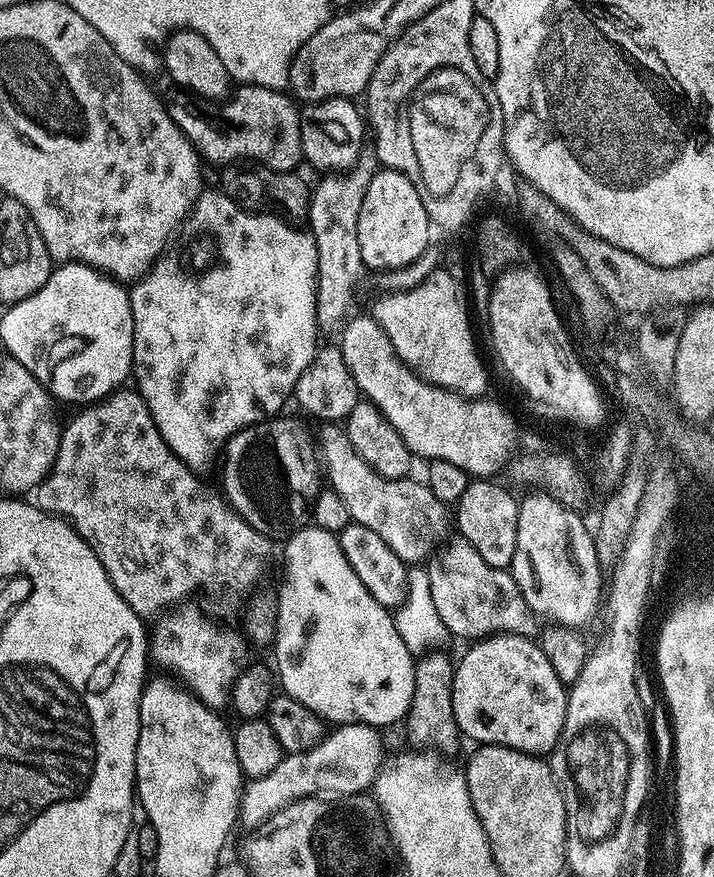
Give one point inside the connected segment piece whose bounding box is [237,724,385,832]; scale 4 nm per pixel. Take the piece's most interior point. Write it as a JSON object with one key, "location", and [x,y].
{"location":[346,761]}

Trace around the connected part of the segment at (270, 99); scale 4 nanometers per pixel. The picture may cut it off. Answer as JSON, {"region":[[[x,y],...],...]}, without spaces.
{"region":[[[246,84],[237,89],[219,102],[194,96],[187,90],[176,90],[172,97],[167,97],[166,107],[170,118],[207,163],[209,160],[215,166],[223,166],[233,162],[255,162],[279,172],[293,171],[297,167],[295,164],[302,160],[301,113],[298,108],[296,112],[297,105],[283,91],[274,88]]]}

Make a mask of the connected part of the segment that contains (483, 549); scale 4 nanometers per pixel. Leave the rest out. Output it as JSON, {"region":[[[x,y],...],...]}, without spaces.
{"region":[[[492,478],[469,479],[466,491],[454,506],[456,529],[466,542],[482,556],[483,561],[492,567],[511,569],[514,558],[514,546],[518,546],[518,510],[517,497],[512,497]]]}

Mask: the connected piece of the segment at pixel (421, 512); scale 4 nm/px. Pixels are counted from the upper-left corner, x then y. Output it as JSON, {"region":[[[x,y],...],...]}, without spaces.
{"region":[[[320,422],[315,426],[315,455],[322,465],[323,475],[324,472],[328,475],[327,483],[336,491],[338,498],[346,502],[349,517],[355,523],[366,526],[366,530],[374,530],[374,534],[378,534],[378,538],[382,538],[382,542],[386,542],[386,546],[390,546],[390,550],[394,550],[405,565],[427,561],[441,539],[446,505],[434,498],[427,483],[420,481],[419,484],[413,478],[387,480],[373,471],[356,453],[354,446],[350,446],[347,431],[339,423]]]}

